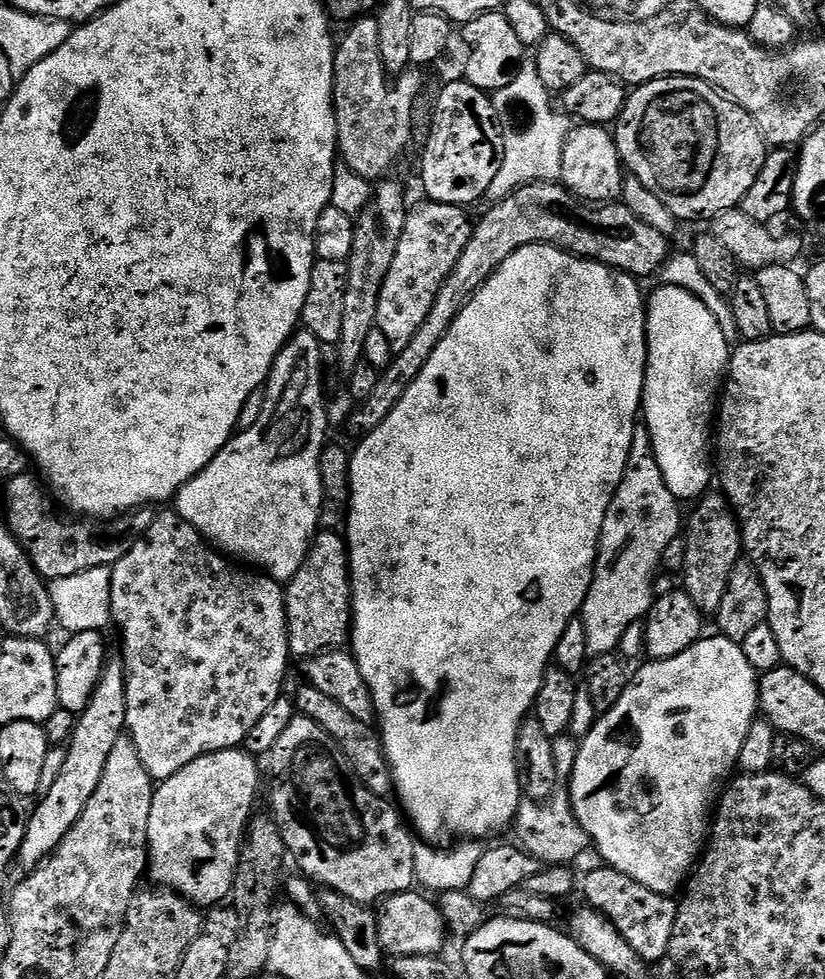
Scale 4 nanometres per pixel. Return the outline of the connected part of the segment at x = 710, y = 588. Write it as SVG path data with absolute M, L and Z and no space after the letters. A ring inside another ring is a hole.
M716 490L701 496L695 501L693 508L696 509L689 520L687 517L686 531L682 536L684 545L682 590L690 594L700 612L715 614L718 606L722 606L722 597L726 594L726 585L730 583L730 574L734 574L734 566L742 559L740 522L732 511L732 505Z

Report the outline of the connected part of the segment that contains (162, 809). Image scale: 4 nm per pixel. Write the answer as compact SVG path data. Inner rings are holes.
M227 748L194 758L178 774L159 781L152 793L148 823L148 867L159 887L179 892L197 909L223 905L231 897L240 846L260 792L257 757Z

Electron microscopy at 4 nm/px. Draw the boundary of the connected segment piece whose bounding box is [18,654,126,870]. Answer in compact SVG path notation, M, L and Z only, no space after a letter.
M109 655L108 663L102 670L102 678L90 698L84 712L79 713L76 728L72 732L67 745L66 762L62 765L62 774L48 792L39 797L40 805L31 809L26 826L26 834L22 838L22 846L18 853L18 864L24 870L39 866L43 860L51 856L52 851L70 834L74 822L82 814L86 802L94 798L94 790L98 790L98 782L102 778L102 770L106 770L106 758L110 750L114 750L114 742L125 735L126 729L126 674L124 662L119 655Z

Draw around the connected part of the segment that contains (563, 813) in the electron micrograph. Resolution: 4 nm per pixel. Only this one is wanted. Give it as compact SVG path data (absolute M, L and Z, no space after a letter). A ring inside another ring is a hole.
M564 786L557 787L549 800L541 802L525 799L516 812L515 832L515 843L544 866L575 865L575 860L590 848L586 830L578 822L572 809L572 799Z

